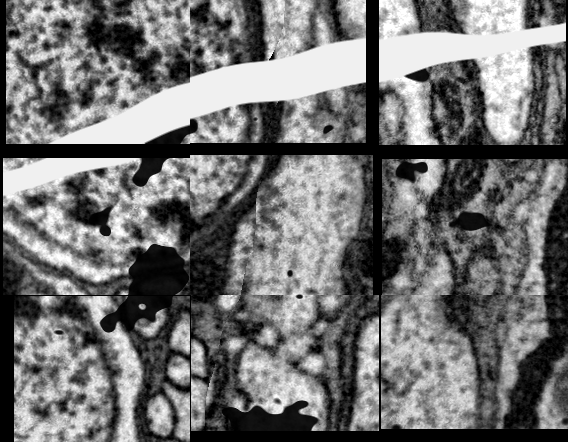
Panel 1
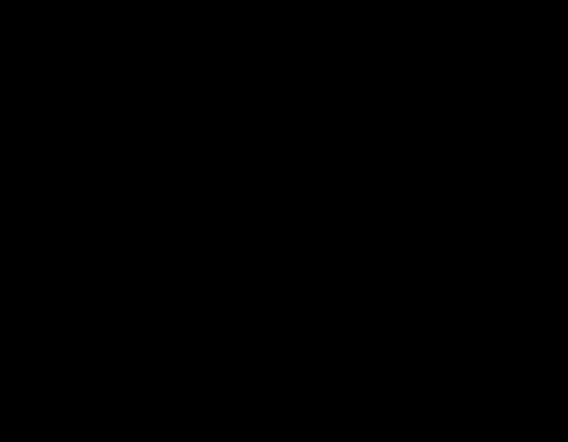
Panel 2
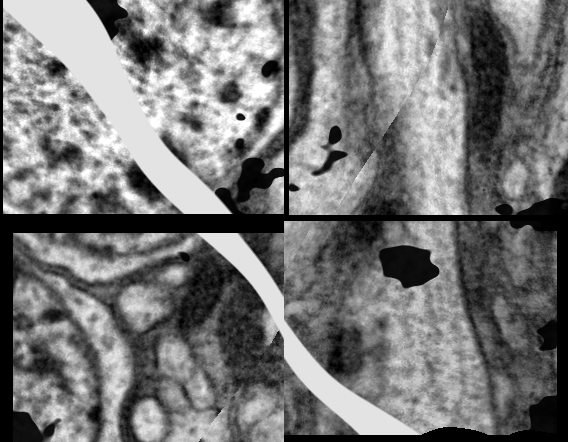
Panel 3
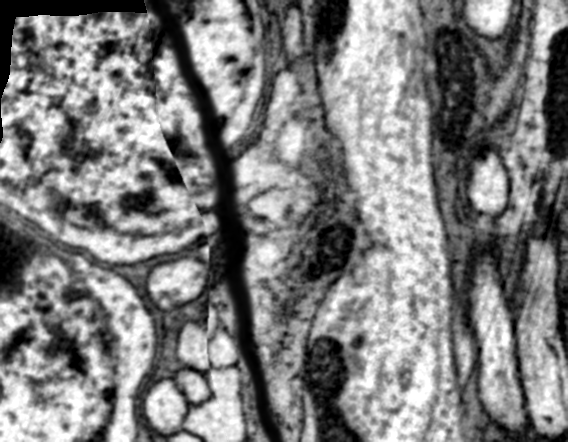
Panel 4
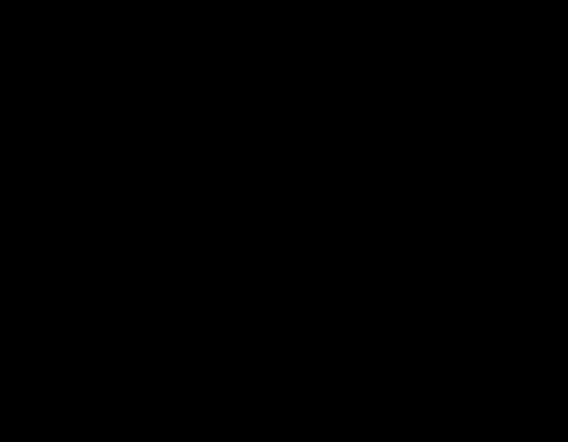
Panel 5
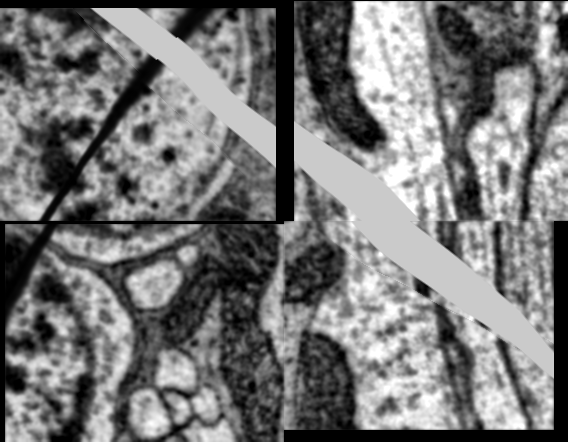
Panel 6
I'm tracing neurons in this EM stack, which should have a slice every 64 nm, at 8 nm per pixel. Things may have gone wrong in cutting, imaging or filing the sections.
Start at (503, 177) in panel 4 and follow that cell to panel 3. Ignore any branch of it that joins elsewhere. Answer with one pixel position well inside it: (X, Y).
(514, 183)

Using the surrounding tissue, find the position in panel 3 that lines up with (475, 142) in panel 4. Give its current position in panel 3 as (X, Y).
(506, 129)

